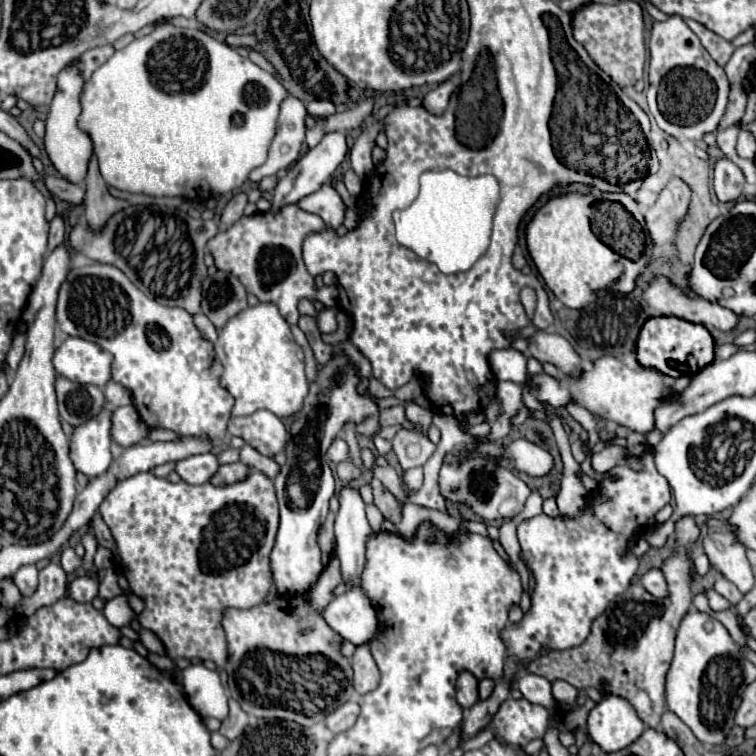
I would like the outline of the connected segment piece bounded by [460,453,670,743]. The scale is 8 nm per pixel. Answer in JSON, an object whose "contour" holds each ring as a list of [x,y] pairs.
{"contour":[[[646,453],[642,461],[644,471],[614,467],[610,473],[618,479],[602,481],[602,493],[592,495],[586,509],[578,517],[550,519],[542,513],[538,517],[524,519],[518,525],[522,557],[528,561],[536,581],[532,607],[518,625],[508,625],[502,631],[502,639],[508,647],[504,679],[496,685],[490,699],[478,701],[472,709],[464,711],[460,731],[464,743],[478,737],[478,733],[488,727],[498,707],[506,701],[512,679],[524,671],[528,661],[538,657],[540,647],[548,645],[550,649],[570,649],[580,645],[590,633],[590,623],[630,585],[638,569],[638,559],[634,555],[622,559],[626,541],[632,539],[634,533],[644,533],[648,519],[670,503],[670,485],[656,471],[650,453]]]}

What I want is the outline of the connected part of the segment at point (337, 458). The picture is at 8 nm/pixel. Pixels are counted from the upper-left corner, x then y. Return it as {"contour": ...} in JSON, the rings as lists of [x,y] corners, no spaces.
{"contour":[[[336,437],[336,439],[332,441],[332,445],[328,447],[328,451],[326,451],[326,457],[328,457],[332,463],[346,461],[346,459],[348,459],[348,445],[346,445],[346,441],[340,439],[340,437]]]}

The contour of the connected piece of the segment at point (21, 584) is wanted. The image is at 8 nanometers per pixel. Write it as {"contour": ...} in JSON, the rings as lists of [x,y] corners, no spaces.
{"contour":[[[34,565],[20,567],[12,579],[24,597],[30,597],[38,589],[38,569]]]}

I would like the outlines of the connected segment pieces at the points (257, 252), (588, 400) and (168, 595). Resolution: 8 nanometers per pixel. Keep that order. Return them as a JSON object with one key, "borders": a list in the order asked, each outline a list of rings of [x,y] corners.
{"borders":[[[[286,205],[280,209],[280,213],[266,211],[252,217],[240,217],[232,227],[220,231],[214,239],[210,239],[208,249],[214,255],[218,269],[236,275],[246,291],[256,295],[260,301],[276,303],[282,317],[290,325],[294,325],[300,317],[296,305],[302,297],[312,299],[316,295],[316,301],[320,301],[322,305],[336,305],[336,287],[314,291],[314,277],[306,271],[306,265],[302,261],[304,237],[312,231],[320,231],[322,227],[326,227],[326,223],[318,215],[302,211],[298,205]]],[[[602,357],[594,361],[592,371],[586,371],[584,407],[590,409],[596,419],[624,425],[630,431],[648,433],[654,429],[654,407],[658,407],[662,399],[668,399],[668,387],[660,383],[660,371],[632,371],[614,357]]],[[[252,471],[246,483],[214,487],[212,483],[170,483],[152,473],[138,473],[116,481],[100,505],[100,515],[110,527],[118,553],[128,567],[126,579],[132,593],[146,601],[144,611],[138,615],[140,625],[164,643],[170,659],[210,659],[222,669],[228,657],[220,625],[224,609],[252,609],[272,589],[268,555],[278,529],[278,501],[272,481],[260,471]]]]}

